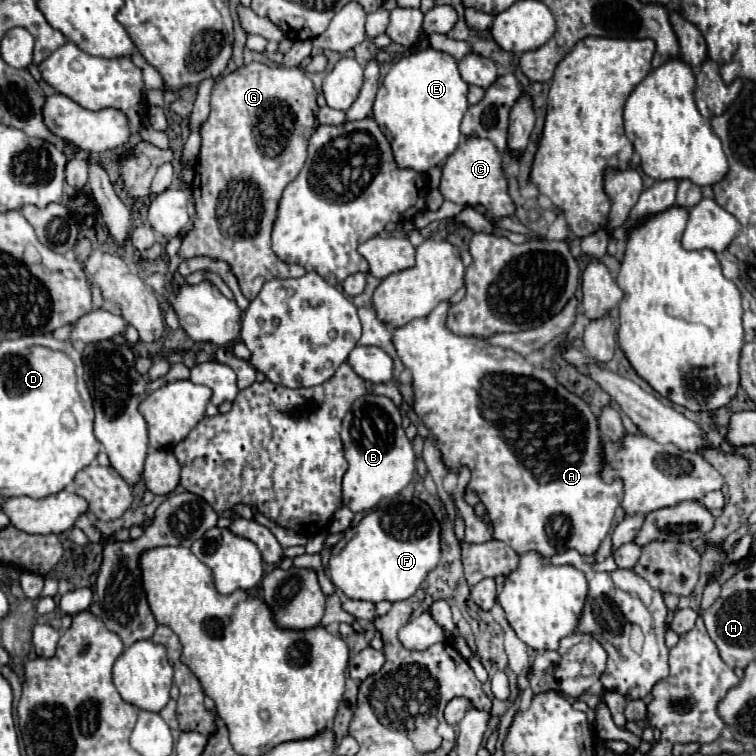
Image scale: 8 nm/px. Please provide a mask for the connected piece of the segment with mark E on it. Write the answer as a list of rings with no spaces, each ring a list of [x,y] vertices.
[[[426,48],[400,58],[378,88],[372,116],[388,132],[398,168],[428,172],[454,154],[460,144],[460,122],[468,110],[468,84],[460,78],[456,60],[440,50]]]

